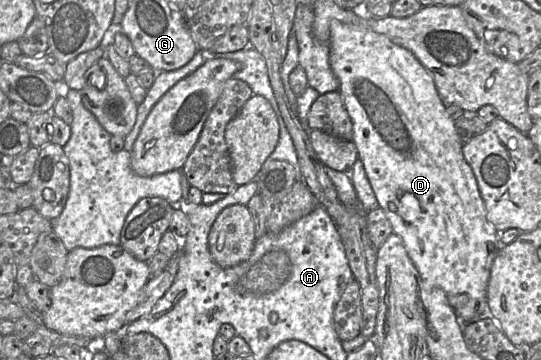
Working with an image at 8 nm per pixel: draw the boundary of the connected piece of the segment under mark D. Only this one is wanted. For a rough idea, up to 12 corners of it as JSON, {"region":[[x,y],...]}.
{"region":[[330,21],[379,207],[425,286],[487,313],[500,234],[408,49]]}

